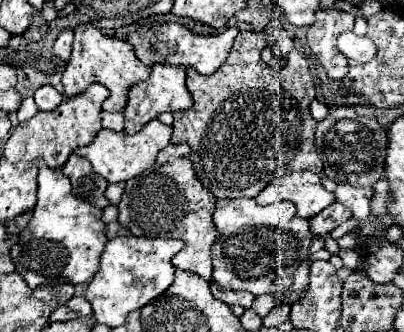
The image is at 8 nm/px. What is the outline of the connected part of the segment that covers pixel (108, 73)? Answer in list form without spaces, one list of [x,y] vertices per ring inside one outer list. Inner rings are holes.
[[[80,25],[74,31],[74,35],[76,35],[76,39],[74,39],[72,55],[70,55],[70,61],[62,75],[64,95],[76,97],[76,95],[84,93],[92,83],[100,83],[110,89],[110,97],[104,101],[104,111],[122,113],[126,107],[126,95],[128,95],[130,87],[148,79],[152,69],[146,67],[144,63],[140,63],[140,59],[136,59],[130,43],[114,39],[114,37],[106,37],[94,25]]]

